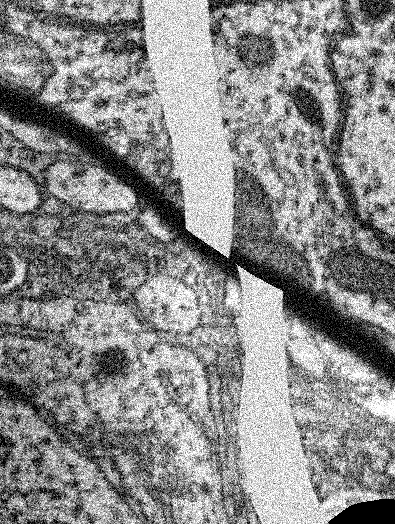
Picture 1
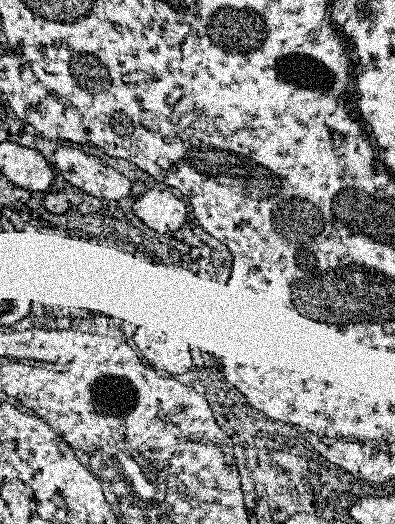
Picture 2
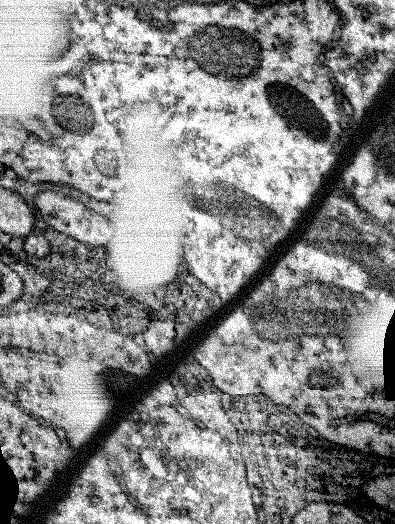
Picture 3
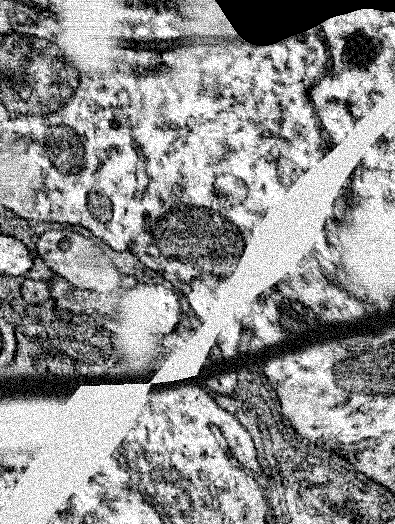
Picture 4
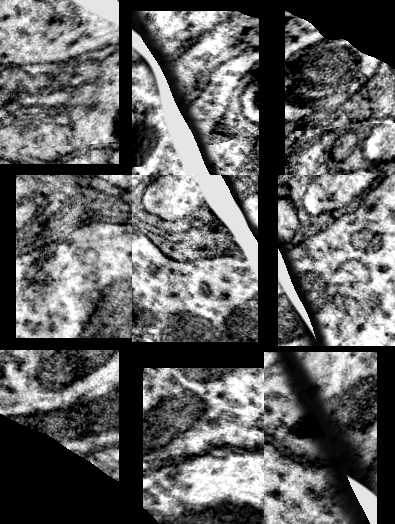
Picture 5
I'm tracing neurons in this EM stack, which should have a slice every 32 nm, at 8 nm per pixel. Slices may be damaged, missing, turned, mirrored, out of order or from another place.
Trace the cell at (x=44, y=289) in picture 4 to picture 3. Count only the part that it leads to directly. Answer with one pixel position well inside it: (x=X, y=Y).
(x=35, y=246)

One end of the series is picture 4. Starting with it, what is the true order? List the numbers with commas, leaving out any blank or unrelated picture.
4, 1, 5, 2, 3

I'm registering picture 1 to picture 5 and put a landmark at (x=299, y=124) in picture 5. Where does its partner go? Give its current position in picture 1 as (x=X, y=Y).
(x=23, y=251)

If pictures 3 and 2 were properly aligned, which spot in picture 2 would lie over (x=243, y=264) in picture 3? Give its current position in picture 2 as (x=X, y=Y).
(x=252, y=221)

